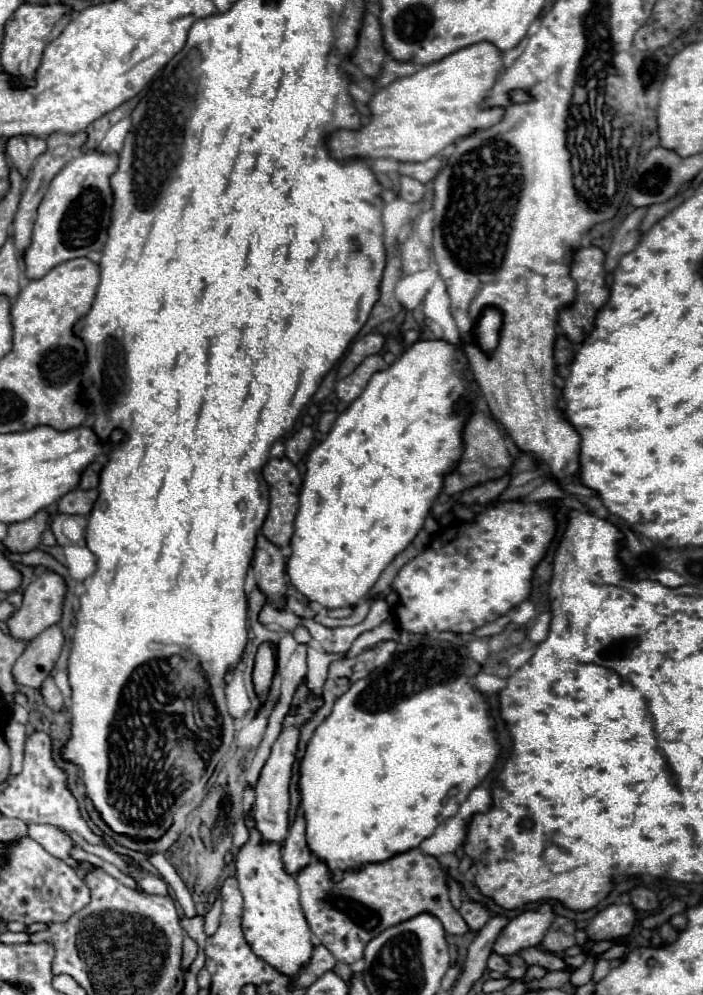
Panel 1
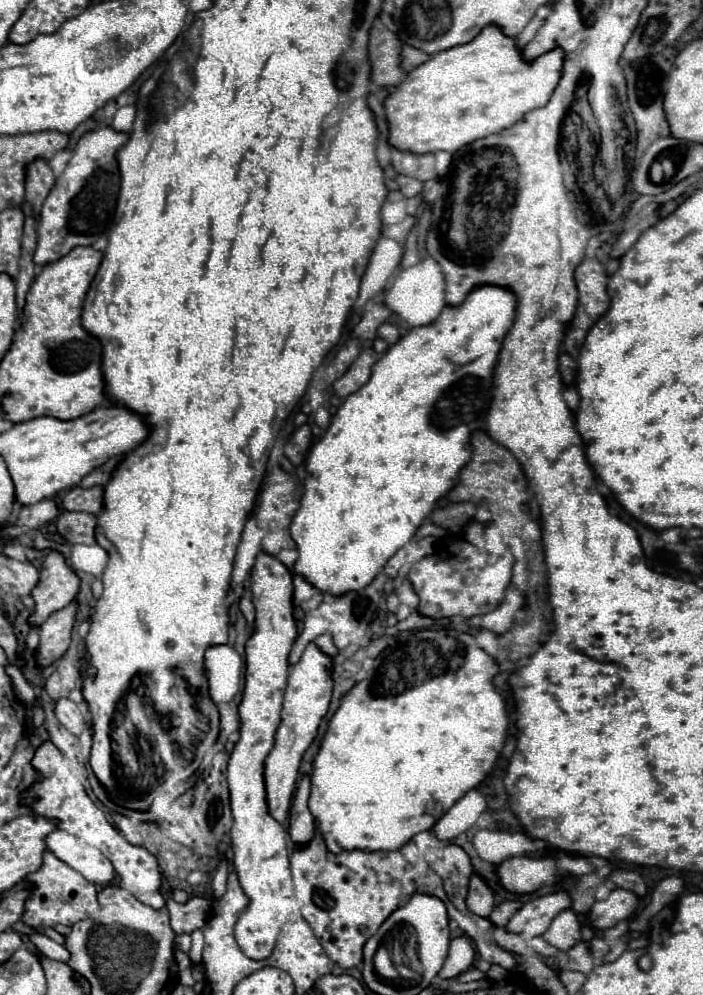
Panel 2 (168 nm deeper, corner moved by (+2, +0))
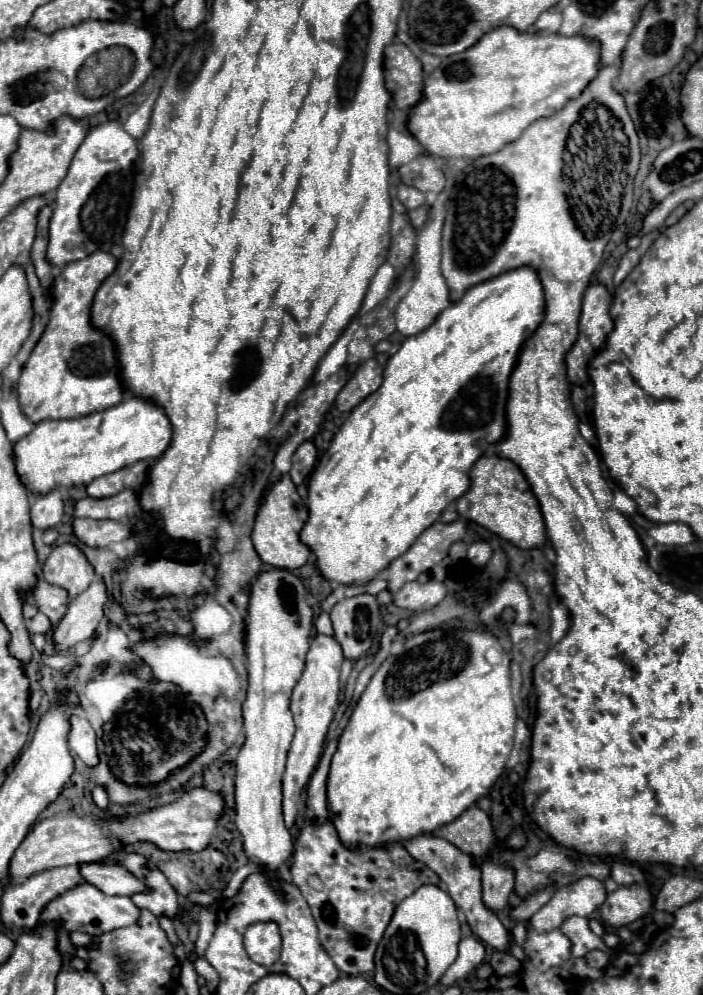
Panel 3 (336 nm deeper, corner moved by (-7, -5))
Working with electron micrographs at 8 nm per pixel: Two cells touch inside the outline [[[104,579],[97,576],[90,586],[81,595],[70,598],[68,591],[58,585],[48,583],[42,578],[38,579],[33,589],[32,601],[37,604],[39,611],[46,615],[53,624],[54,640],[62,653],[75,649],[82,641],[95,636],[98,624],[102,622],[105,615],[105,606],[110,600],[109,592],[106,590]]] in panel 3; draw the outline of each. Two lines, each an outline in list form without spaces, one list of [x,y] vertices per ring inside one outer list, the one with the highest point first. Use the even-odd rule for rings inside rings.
[[[97,576],[81,595],[71,598],[66,614],[53,626],[54,640],[62,653],[75,649],[82,641],[95,636],[110,600],[104,579]]]
[[[40,578],[33,589],[32,601],[37,604],[39,611],[46,615],[55,626],[66,614],[71,598],[68,591],[63,587],[48,583]]]

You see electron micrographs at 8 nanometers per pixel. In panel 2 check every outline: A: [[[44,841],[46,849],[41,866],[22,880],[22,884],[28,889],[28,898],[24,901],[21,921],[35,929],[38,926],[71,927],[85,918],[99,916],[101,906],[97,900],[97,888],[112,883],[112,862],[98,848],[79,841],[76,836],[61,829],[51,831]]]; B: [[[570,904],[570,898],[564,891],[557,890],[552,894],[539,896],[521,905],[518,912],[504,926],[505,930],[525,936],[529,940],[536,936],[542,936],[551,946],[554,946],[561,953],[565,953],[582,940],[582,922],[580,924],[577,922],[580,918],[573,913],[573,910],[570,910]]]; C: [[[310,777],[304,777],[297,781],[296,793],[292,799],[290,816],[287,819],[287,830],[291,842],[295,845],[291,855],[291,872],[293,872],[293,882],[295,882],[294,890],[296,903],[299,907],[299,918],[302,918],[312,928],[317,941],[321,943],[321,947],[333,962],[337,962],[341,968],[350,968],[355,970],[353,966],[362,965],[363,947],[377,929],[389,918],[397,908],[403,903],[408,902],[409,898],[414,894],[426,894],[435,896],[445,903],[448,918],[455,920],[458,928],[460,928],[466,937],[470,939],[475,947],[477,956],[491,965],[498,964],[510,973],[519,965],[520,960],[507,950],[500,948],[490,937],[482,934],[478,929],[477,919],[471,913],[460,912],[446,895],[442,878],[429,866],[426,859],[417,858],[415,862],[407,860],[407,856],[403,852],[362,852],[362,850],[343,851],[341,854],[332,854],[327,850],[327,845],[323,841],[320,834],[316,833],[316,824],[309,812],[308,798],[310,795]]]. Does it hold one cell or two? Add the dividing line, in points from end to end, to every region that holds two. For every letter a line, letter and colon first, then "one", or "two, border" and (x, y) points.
A: two, border (46, 849), (72, 867), (97, 887)
B: two, border (569, 909), (563, 909), (550, 922), (542, 935)
C: two, border (315, 832), (312, 840), (307, 844), (295, 846)

